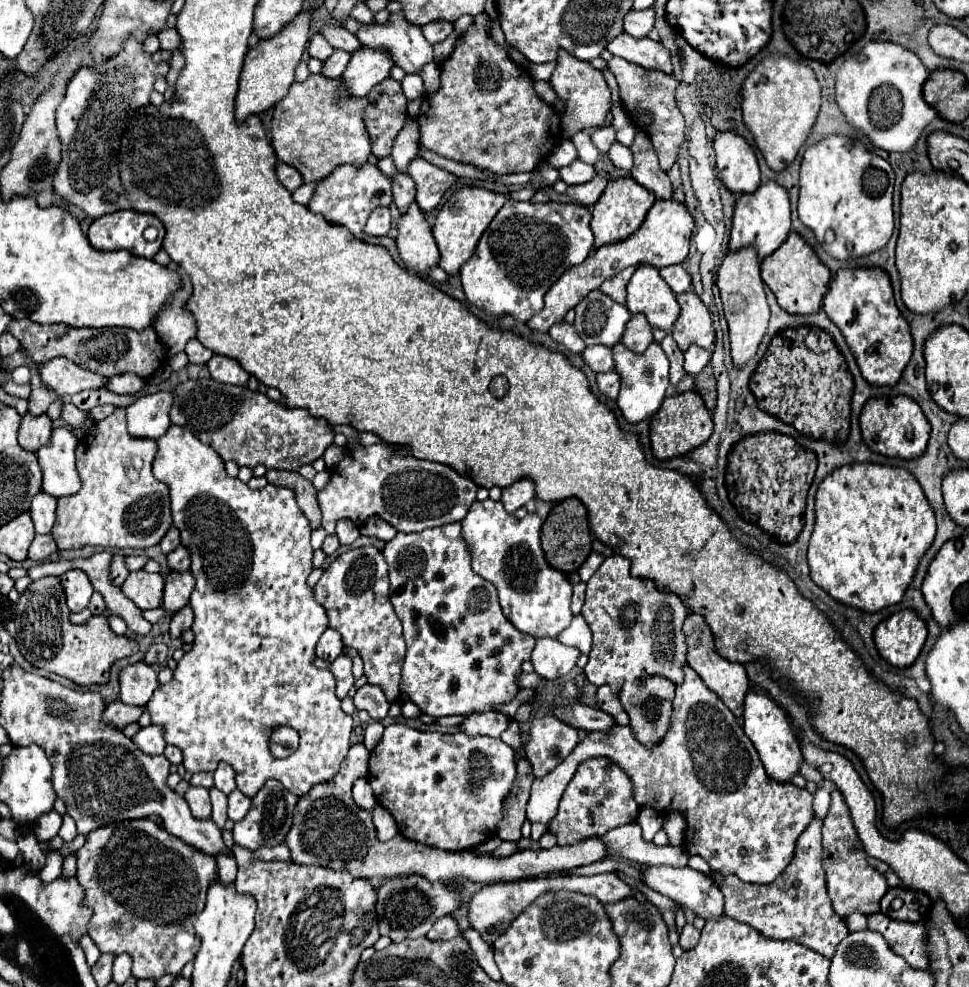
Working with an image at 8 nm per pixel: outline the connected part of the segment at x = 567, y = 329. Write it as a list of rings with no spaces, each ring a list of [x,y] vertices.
[[[558,322],[558,324],[554,324],[550,330],[548,330],[548,334],[550,334],[550,338],[554,340],[554,342],[558,342],[558,344],[562,344],[566,350],[570,350],[570,352],[582,352],[584,348],[586,348],[586,344],[582,342],[582,338],[576,334],[576,330],[574,330],[574,326],[572,324],[566,324],[566,322]]]

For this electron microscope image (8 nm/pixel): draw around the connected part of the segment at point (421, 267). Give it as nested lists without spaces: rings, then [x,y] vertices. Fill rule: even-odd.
[[[416,202],[400,218],[396,246],[398,246],[404,266],[408,270],[426,274],[428,270],[438,266],[438,260],[440,260],[438,246],[434,242],[430,226],[424,218],[424,212],[418,210]]]

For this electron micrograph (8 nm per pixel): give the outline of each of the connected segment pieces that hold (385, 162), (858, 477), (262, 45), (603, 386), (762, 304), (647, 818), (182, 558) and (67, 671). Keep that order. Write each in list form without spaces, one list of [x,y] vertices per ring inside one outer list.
[[[386,156],[386,158],[378,160],[378,168],[380,168],[380,170],[382,170],[382,174],[384,174],[386,178],[390,178],[390,180],[398,174],[398,170],[396,170],[396,166],[394,166],[394,160],[392,160],[390,156]]]
[[[878,464],[844,466],[830,474],[830,478],[824,478],[816,492],[816,526],[808,546],[810,576],[834,600],[874,614],[902,600],[922,556],[932,546],[934,536],[934,512],[916,478],[908,470]]]
[[[312,8],[302,10],[296,18],[292,18],[282,28],[280,34],[260,40],[254,48],[248,50],[246,60],[244,60],[244,68],[240,74],[240,90],[236,96],[236,118],[238,120],[272,108],[278,100],[282,100],[288,94],[288,88],[294,82],[294,68],[300,62],[300,56],[302,56],[306,42],[308,42],[310,20],[312,20]]]
[[[610,370],[610,372],[606,372],[606,374],[598,374],[598,376],[596,376],[596,382],[598,382],[600,392],[602,392],[606,398],[616,400],[618,390],[620,390],[620,382],[618,382],[618,374],[614,374],[614,370]]]
[[[740,250],[738,254],[726,254],[720,272],[718,272],[718,288],[722,298],[724,316],[730,328],[730,352],[732,362],[740,370],[744,368],[758,352],[758,346],[766,334],[770,310],[766,304],[764,282],[760,278],[760,260],[754,250]]]
[[[650,806],[640,808],[636,822],[642,826],[644,838],[646,838],[646,840],[652,840],[654,834],[662,828],[662,816],[656,814]]]
[[[178,546],[174,552],[168,554],[168,568],[172,572],[184,572],[190,566],[190,556],[186,554],[184,546]]]
[[[58,576],[34,580],[18,598],[14,608],[16,642],[22,656],[36,668],[56,672],[80,686],[104,684],[112,662],[128,658],[138,650],[138,642],[112,632],[106,616],[92,616],[86,624],[72,624],[64,588]]]

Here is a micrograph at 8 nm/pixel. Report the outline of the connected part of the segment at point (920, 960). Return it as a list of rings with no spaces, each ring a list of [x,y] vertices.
[[[878,912],[868,916],[868,930],[880,932],[886,938],[886,942],[890,942],[890,948],[894,950],[894,954],[910,962],[912,968],[928,970],[924,928],[920,924],[894,922],[892,918],[886,918],[884,914]]]

